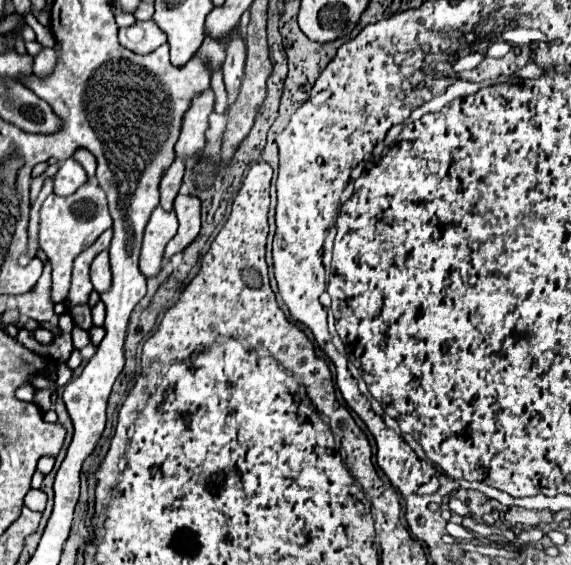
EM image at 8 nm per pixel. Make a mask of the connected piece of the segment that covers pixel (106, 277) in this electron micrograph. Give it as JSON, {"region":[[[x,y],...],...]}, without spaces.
{"region":[[[108,250],[100,252],[92,266],[90,266],[90,278],[92,286],[96,292],[106,292],[112,286],[112,272],[110,272],[110,260],[108,260]]]}

